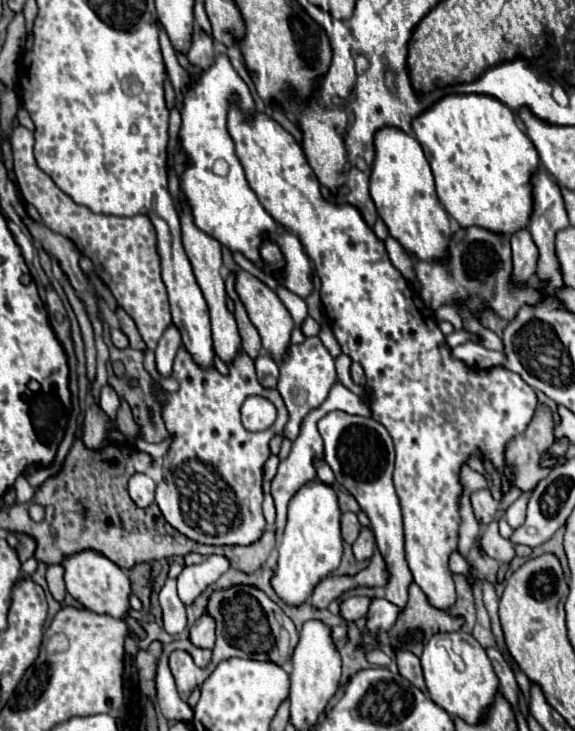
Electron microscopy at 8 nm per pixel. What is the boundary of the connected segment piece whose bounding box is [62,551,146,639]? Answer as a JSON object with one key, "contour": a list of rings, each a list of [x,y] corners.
{"contour":[[[82,551],[78,555],[72,555],[72,557],[64,559],[62,565],[66,569],[66,573],[64,573],[66,591],[78,603],[82,603],[86,609],[90,609],[94,613],[106,613],[106,615],[112,615],[116,619],[124,619],[140,639],[146,636],[138,621],[128,615],[130,595],[132,595],[130,579],[126,577],[126,573],[118,565],[114,565],[110,559],[106,559],[104,555],[100,555],[96,551]]]}

